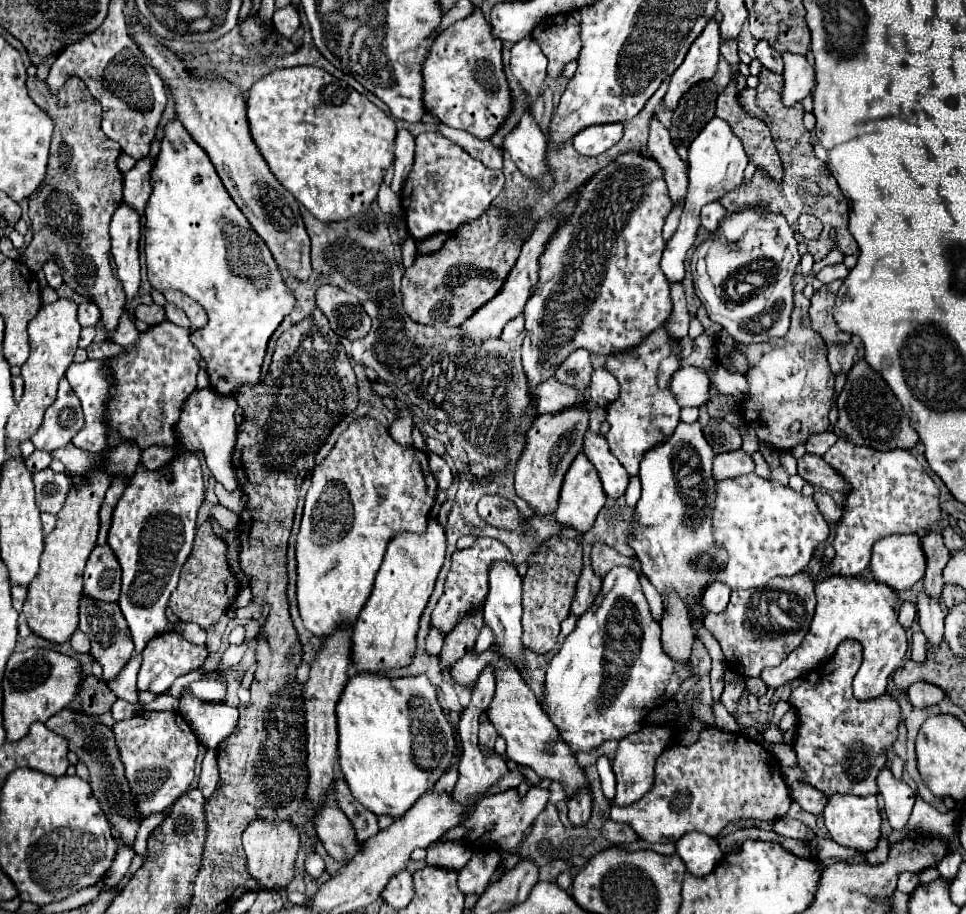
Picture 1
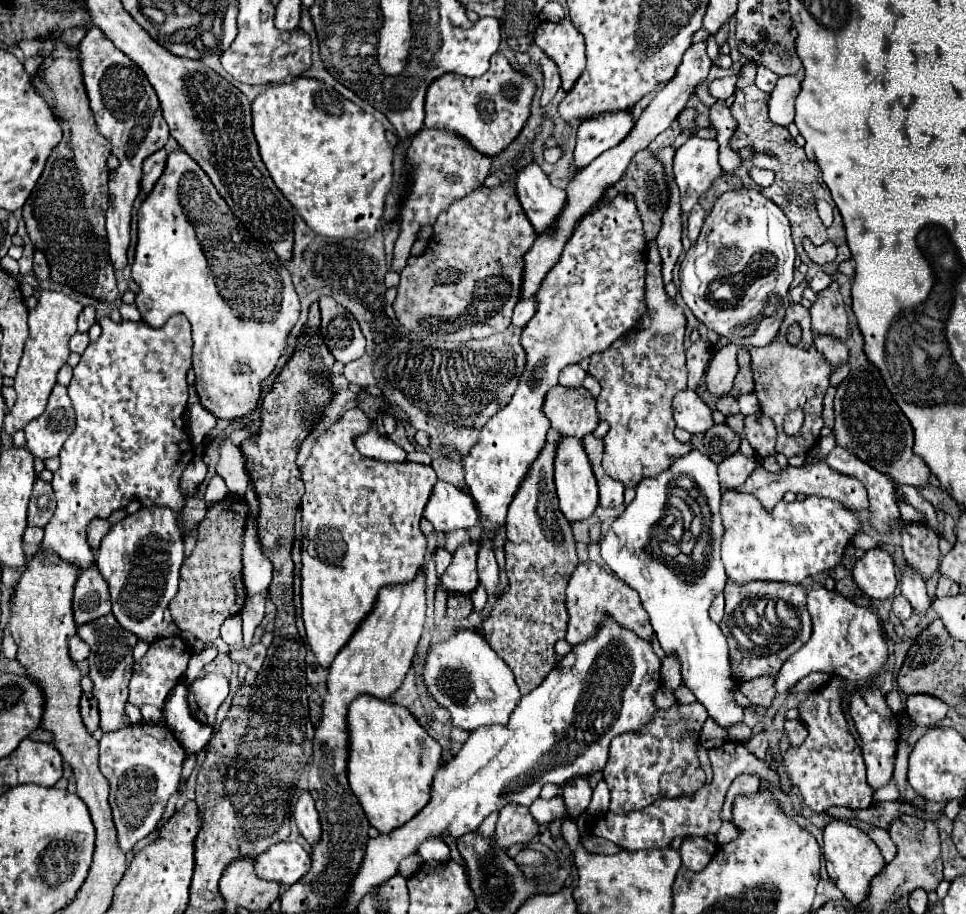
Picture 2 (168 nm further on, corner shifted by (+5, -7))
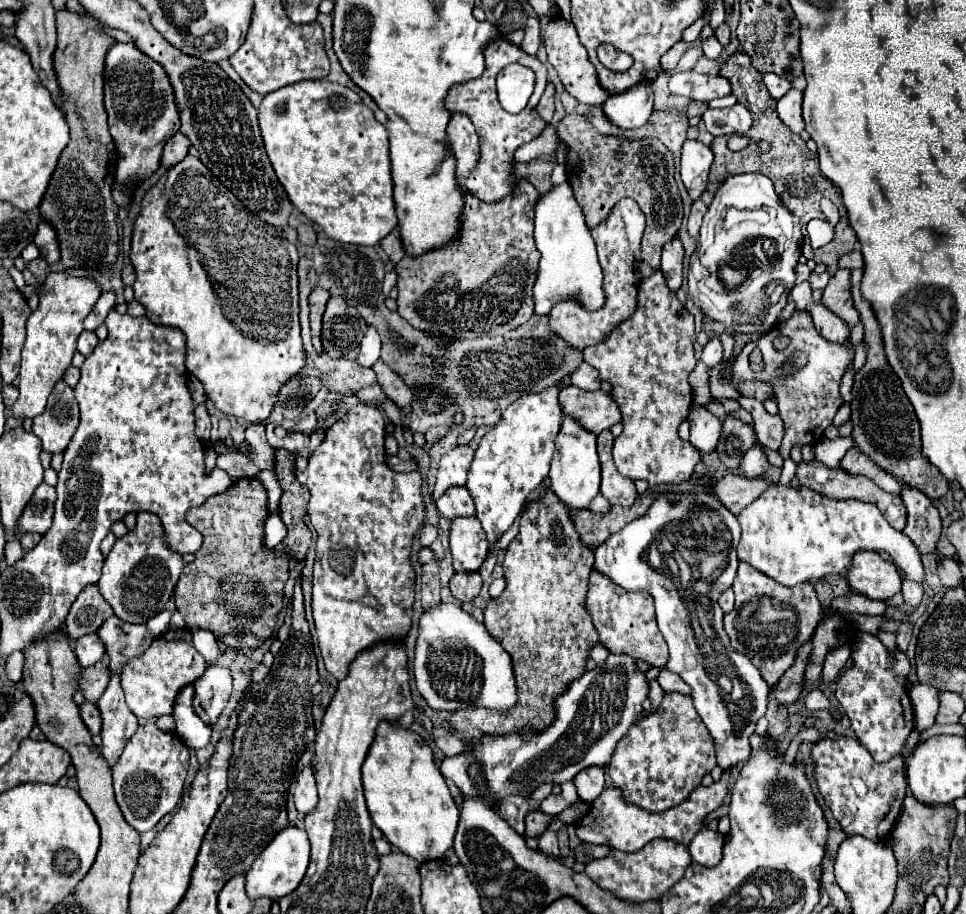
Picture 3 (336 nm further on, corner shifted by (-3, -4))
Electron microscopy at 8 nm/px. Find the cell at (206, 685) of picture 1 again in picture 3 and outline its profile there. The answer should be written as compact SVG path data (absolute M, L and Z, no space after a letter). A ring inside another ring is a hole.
M212 664L202 678L194 682L194 710L206 724L216 724L232 692L232 674L228 668Z

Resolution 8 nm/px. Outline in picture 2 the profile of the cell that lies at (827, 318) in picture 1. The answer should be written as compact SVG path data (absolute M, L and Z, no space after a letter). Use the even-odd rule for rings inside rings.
M832 283L818 295L810 307L810 315L814 335L832 335L840 341L848 339L848 315L838 291L838 283Z

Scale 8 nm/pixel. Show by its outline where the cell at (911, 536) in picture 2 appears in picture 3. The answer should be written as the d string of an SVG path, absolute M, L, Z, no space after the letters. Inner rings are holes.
M906 484L904 490L900 492L900 498L904 500L904 506L908 510L908 524L904 528L904 534L916 544L920 554L934 552L942 530L936 506L926 494Z

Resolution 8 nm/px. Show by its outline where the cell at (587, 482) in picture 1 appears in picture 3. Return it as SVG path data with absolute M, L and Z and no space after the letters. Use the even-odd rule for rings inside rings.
M564 414L562 428L556 436L556 454L550 468L552 492L570 508L588 508L590 500L600 492L600 462L596 454L596 434L588 432L576 418Z

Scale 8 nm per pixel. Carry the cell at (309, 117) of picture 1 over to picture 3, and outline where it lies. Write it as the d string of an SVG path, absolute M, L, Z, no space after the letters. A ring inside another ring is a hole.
M304 80L264 96L258 108L258 120L266 154L290 202L308 220L316 222L328 238L342 244L376 246L396 228L388 130L374 118L372 110L362 104L354 90L328 80Z

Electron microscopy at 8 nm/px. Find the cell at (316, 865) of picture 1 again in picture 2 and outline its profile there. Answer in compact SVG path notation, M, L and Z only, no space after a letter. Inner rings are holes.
M280 843L272 845L256 857L256 873L264 879L274 879L278 883L294 885L308 873L310 855L298 843Z

